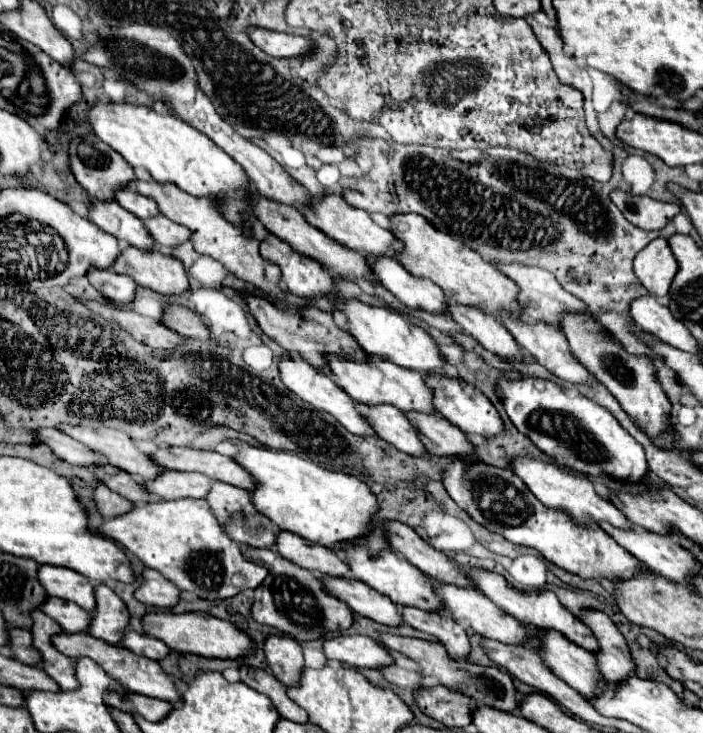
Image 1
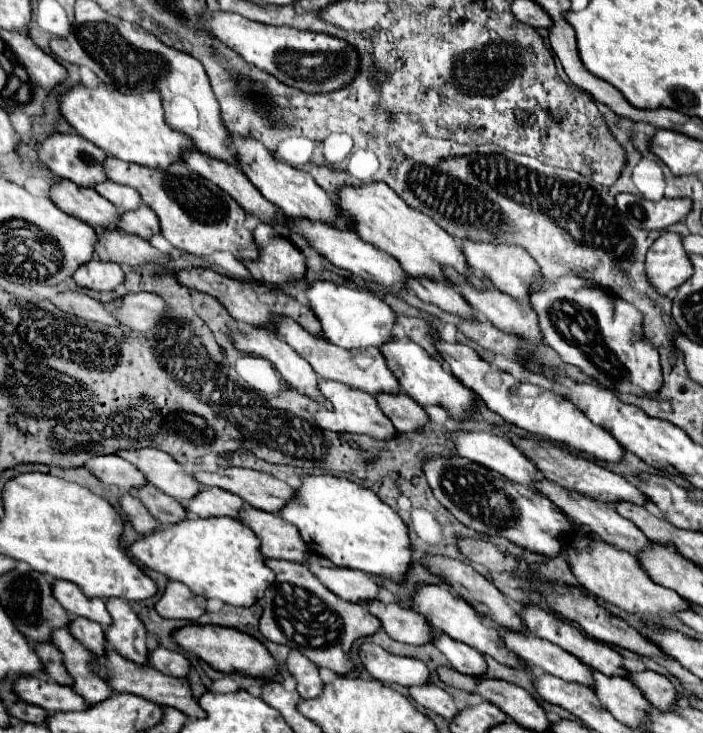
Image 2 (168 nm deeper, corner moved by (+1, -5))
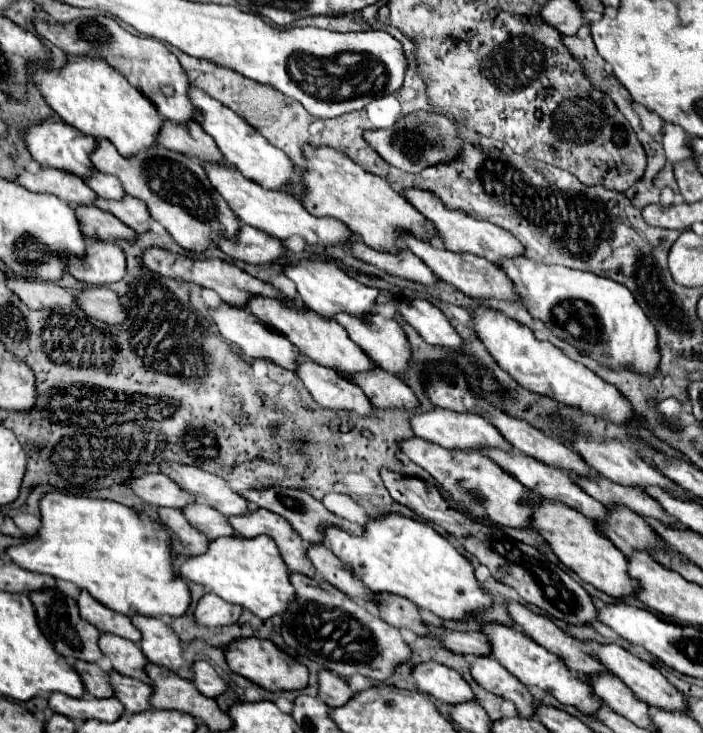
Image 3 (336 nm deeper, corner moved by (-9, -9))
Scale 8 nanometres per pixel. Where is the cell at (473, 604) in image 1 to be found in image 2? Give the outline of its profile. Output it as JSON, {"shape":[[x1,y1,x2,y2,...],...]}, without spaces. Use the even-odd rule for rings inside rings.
{"shape":[[500,628,500,634,512,652,538,670,544,670,566,682,578,682,592,688,592,668,556,644,550,644,548,640,536,638,532,634,522,636,520,632,510,632,504,628]]}

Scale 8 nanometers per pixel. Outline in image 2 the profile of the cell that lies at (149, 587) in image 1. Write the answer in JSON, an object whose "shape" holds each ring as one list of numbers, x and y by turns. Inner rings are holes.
{"shape":[[168,582,164,596,156,604,156,612,162,618,174,620,196,620,204,614,204,596,196,596,186,584]]}

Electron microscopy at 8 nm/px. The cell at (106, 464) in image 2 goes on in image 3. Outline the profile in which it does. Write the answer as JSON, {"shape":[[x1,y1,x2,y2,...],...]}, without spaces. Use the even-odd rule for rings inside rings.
{"shape":[[142,474,142,476,128,476,126,486,144,502,152,506,172,506,184,508,186,502,196,500,194,496,182,492,176,482,172,482,164,474]]}

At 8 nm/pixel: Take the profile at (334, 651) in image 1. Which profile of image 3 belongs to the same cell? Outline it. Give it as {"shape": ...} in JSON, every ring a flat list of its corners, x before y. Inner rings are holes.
{"shape":[[422,662,412,668,412,680,420,692,430,694,448,704,474,700,474,694,466,680,452,668,438,662]]}

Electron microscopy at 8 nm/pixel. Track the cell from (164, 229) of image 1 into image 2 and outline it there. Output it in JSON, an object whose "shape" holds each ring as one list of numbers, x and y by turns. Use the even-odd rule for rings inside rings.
{"shape":[[142,204,140,208,132,210,132,212,124,212,120,214,120,218,116,220,116,226,122,230,122,232,130,232,130,234,136,234,140,238,150,238,152,234,160,232,160,226,158,226,158,216,146,206]]}

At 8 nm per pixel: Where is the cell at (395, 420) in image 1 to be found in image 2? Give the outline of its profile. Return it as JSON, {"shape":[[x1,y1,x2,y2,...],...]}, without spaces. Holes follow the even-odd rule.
{"shape":[[320,380,318,388,320,388,320,394,332,404,332,410,328,410,324,404,318,402,318,408,314,412,314,420,320,428,334,430,334,432,368,434,376,440,388,440,396,434,392,422,382,414,374,396,368,396,366,392,356,392,356,388,348,388,348,384,340,384,340,382,332,382,332,380]]}

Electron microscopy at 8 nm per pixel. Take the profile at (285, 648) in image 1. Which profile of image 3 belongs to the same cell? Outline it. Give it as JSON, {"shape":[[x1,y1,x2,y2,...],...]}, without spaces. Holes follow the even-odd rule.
{"shape":[[320,670,318,672,318,698,330,706,336,708,340,704,346,704,346,700,352,696,352,690,348,688,348,684,336,676,330,670]]}

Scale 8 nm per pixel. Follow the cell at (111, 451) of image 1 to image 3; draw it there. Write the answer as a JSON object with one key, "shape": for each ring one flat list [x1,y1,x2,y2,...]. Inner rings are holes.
{"shape":[[160,462,160,472,172,478,184,492,196,496,198,502,208,504,210,508,230,516,246,512,248,502,230,490,222,478,204,472,198,466,186,466,178,462]]}

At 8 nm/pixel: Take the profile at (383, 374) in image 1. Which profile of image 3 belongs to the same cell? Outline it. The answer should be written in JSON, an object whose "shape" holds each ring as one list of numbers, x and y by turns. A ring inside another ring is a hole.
{"shape":[[252,298,248,302,248,310,266,326,272,326,276,332,286,336,298,348,300,354,304,354,320,366,336,370,346,380,350,380,358,372,368,372,376,366,374,360,362,348,358,348,356,342,352,342,348,332,336,320,322,320,322,316,314,316,310,310,292,310,284,302,272,298]]}

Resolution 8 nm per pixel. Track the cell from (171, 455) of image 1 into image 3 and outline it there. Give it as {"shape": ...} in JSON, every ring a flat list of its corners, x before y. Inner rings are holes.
{"shape":[[270,486,270,488,254,488,254,490,242,490,238,492,244,496,244,500,250,500,250,504,266,508,278,516,282,516,294,532,298,532,302,536,304,542,322,542,322,536,318,536,318,528,322,528,322,524,334,524,344,528,350,534,362,534,362,528,354,522,348,522,336,514,332,514,330,510,324,508,324,504,320,500,316,500,314,496,310,496,304,490,294,490,294,488,280,488,280,486]]}

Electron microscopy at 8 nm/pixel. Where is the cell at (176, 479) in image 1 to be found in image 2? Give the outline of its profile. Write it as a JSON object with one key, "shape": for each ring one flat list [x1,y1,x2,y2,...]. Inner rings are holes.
{"shape":[[204,488,198,496,184,502,184,506,188,508,192,518,194,516,202,516,202,518,228,516,228,518,240,520,240,508,244,506,244,500,222,488]]}

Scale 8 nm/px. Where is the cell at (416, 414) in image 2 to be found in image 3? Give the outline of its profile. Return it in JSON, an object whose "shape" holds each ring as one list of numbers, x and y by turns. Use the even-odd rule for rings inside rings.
{"shape":[[378,366,378,372,366,372,366,376,354,376,354,384,360,384,360,388,370,396,372,404,376,408,394,410,418,410,420,402,410,390,408,384,404,384,398,376,390,376,390,372,382,370]]}

